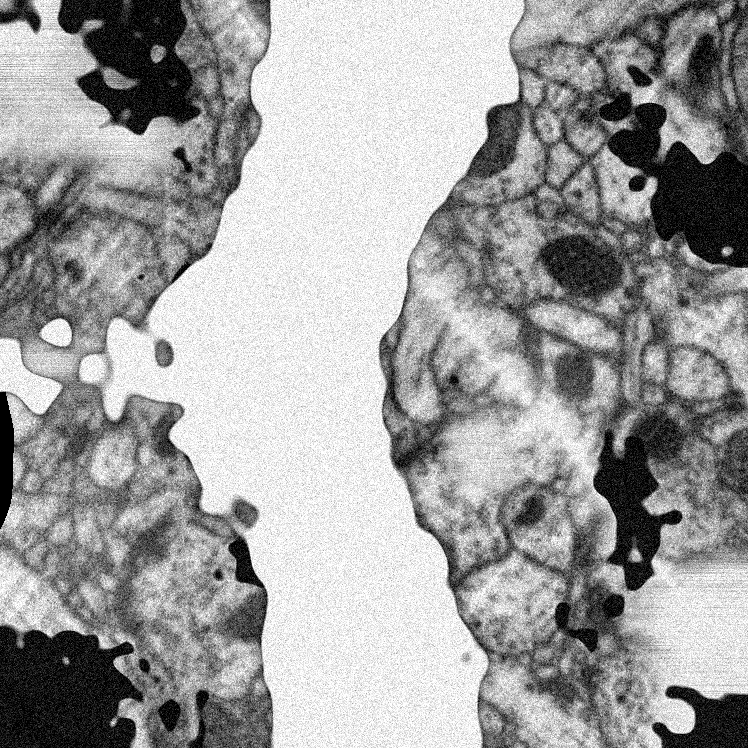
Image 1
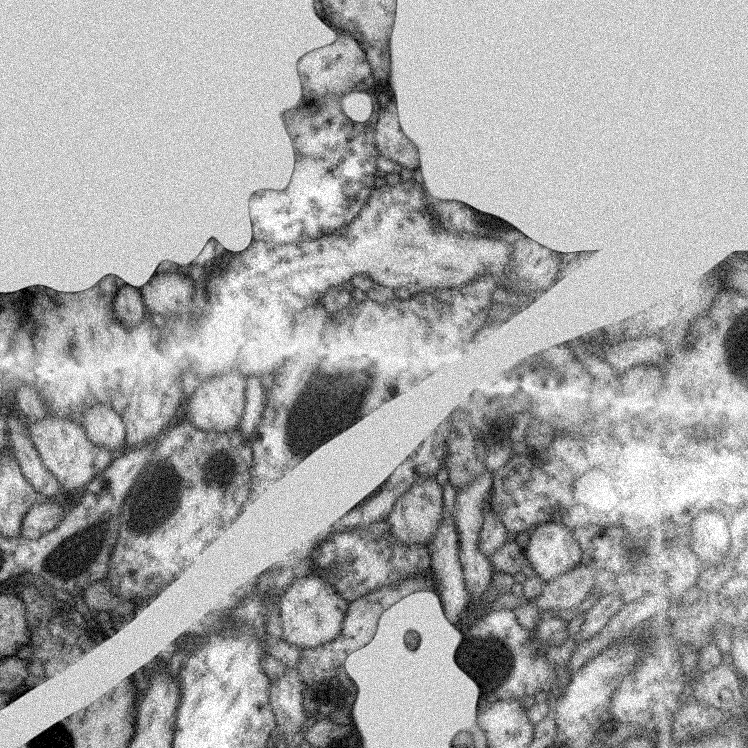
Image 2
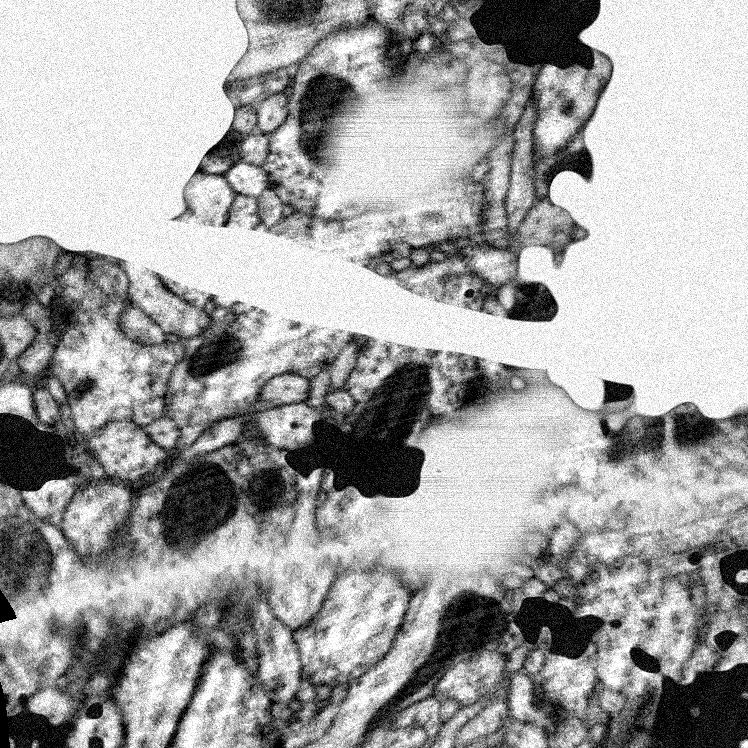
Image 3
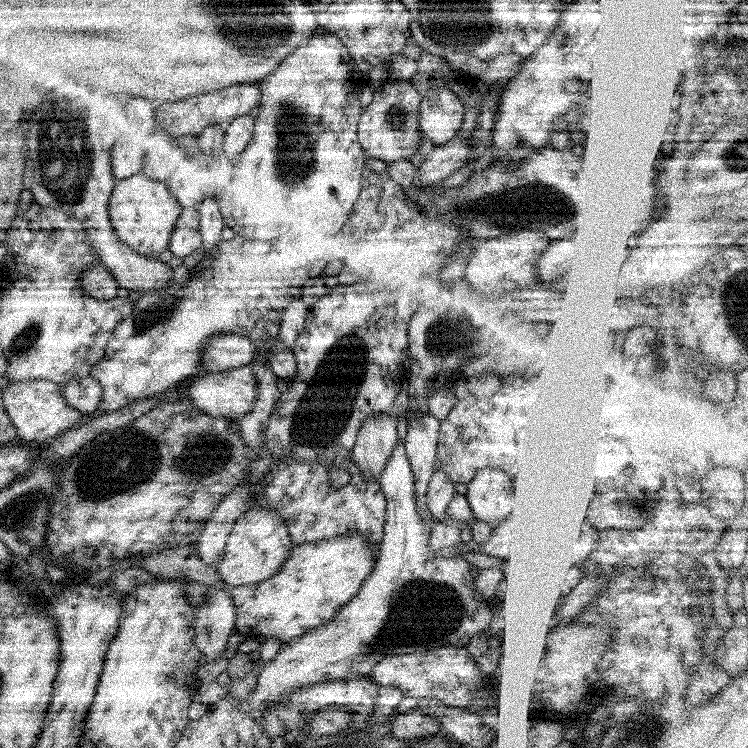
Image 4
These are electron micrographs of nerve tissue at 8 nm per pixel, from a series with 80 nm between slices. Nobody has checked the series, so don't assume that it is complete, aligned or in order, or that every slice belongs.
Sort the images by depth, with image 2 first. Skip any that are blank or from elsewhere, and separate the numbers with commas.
2, 4, 3, 1

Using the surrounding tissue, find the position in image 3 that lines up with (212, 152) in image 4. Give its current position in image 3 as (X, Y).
(244, 133)

